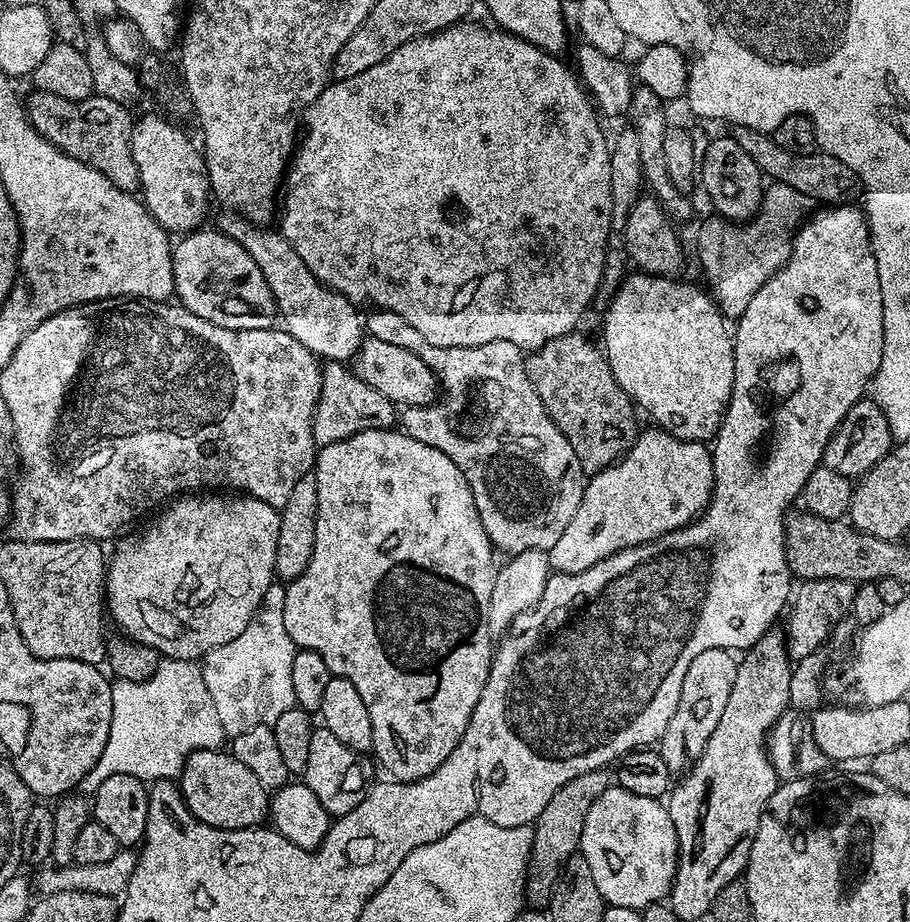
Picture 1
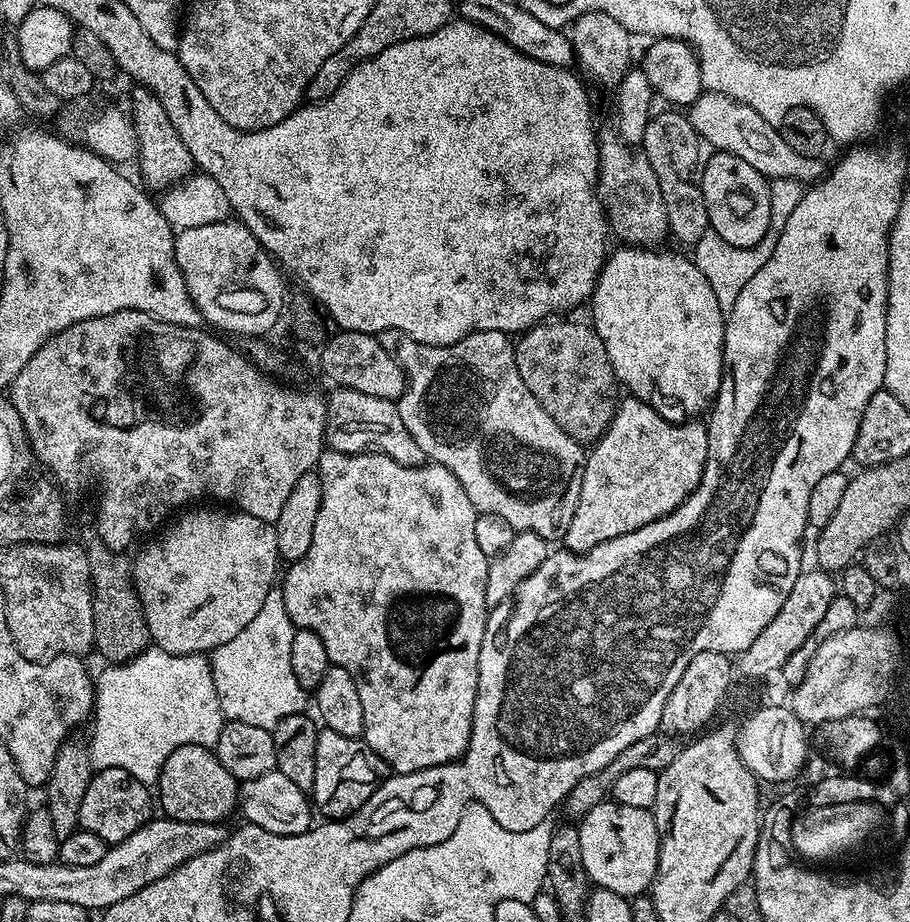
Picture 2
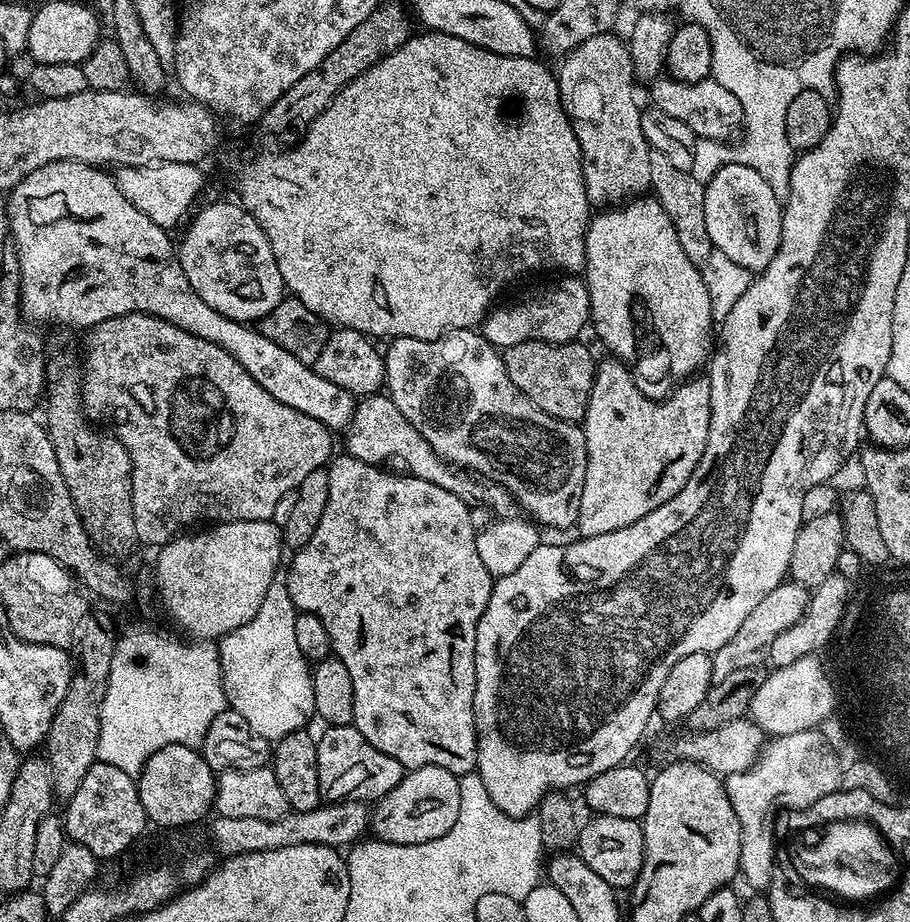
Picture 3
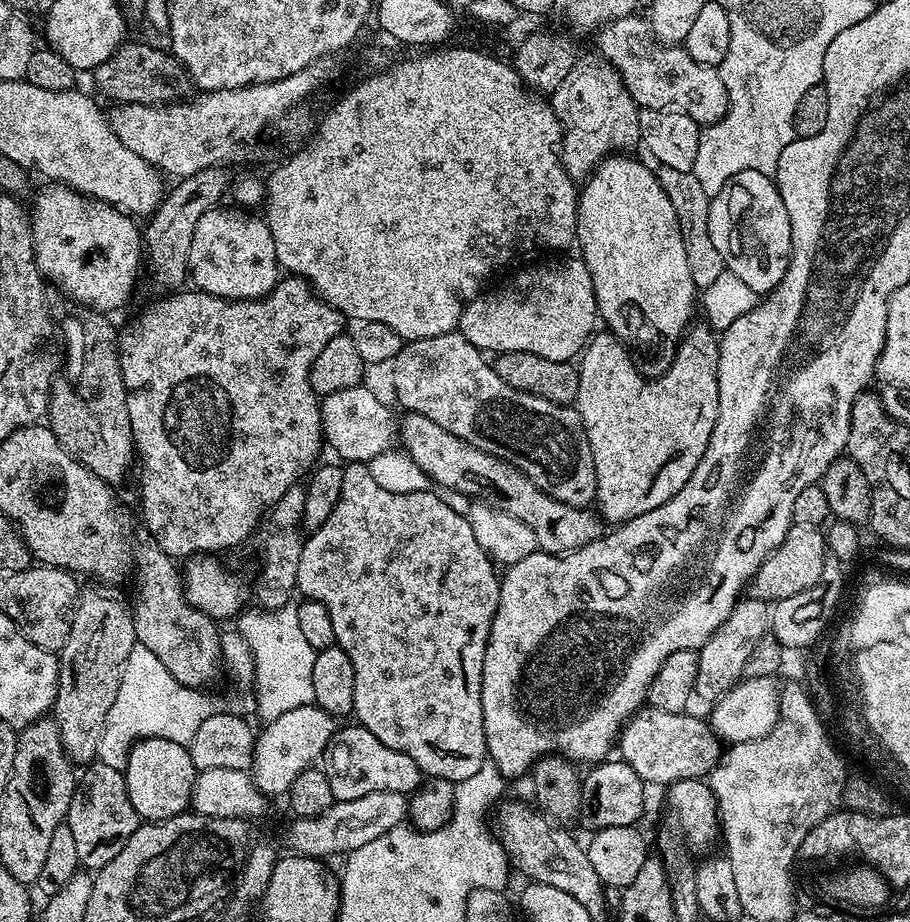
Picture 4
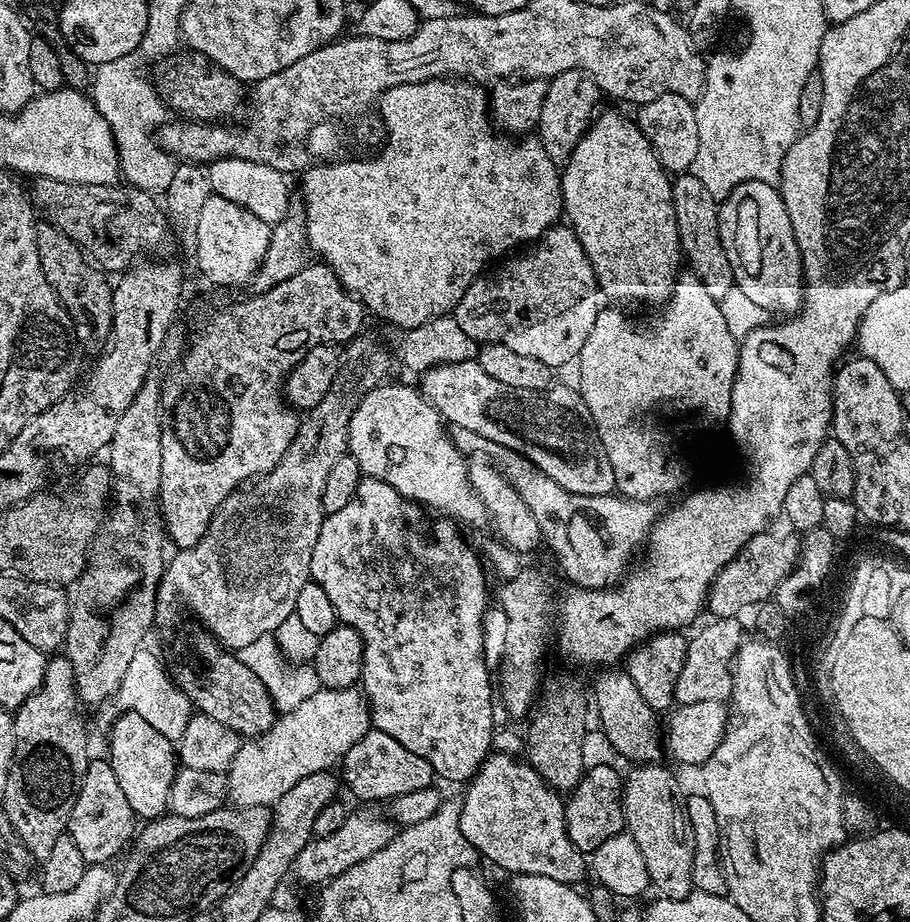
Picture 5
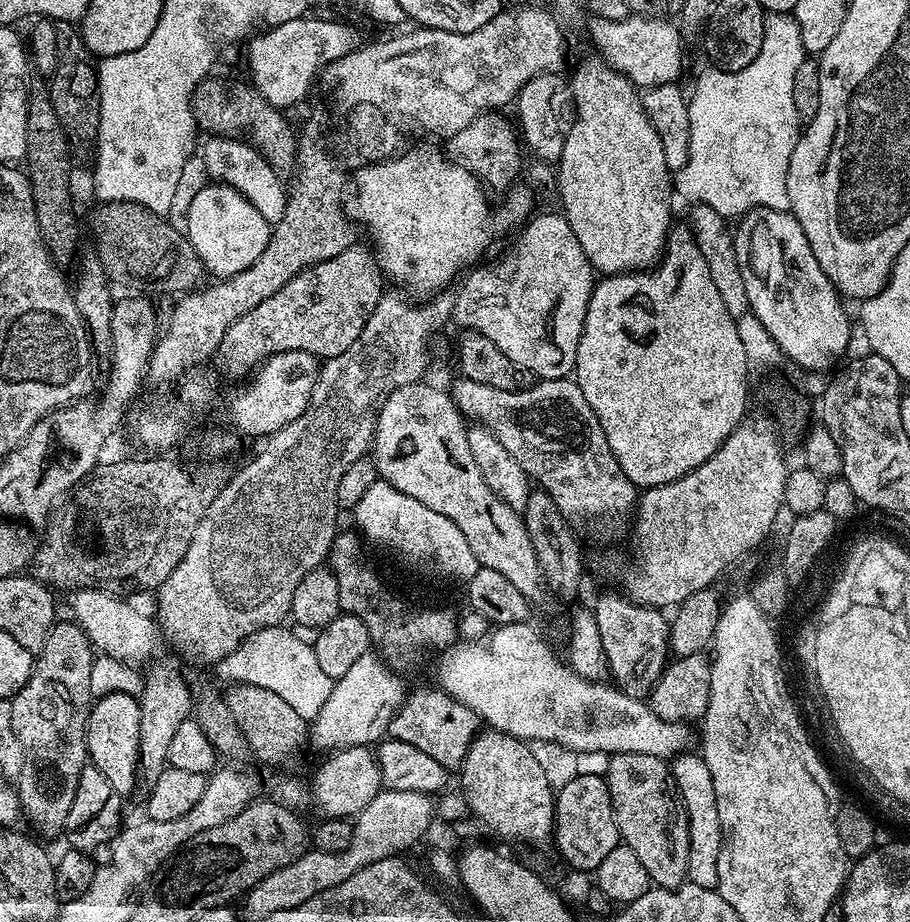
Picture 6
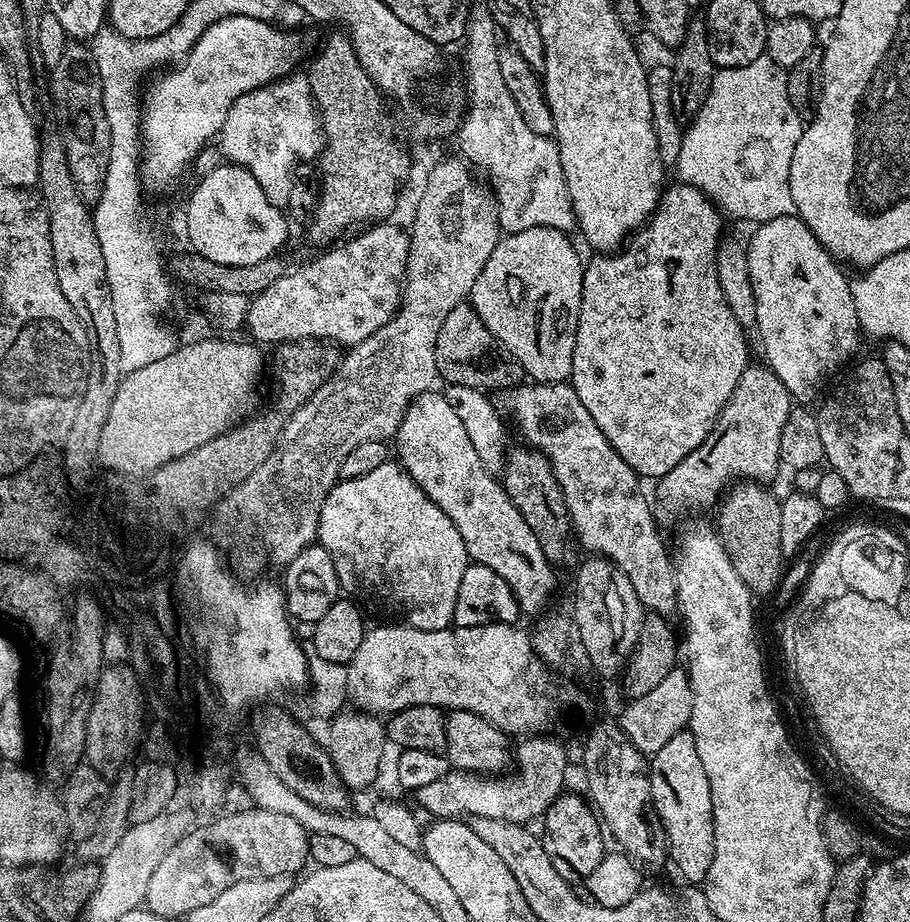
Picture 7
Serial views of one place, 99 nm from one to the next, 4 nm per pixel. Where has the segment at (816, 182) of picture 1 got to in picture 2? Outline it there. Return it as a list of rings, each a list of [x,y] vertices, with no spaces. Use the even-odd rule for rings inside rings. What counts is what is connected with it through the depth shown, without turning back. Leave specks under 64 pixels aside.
[[[704,90],[692,104],[686,108],[686,115],[690,126],[700,135],[709,149],[734,154],[734,158],[742,158],[742,162],[754,166],[758,174],[762,174],[769,181],[790,178],[799,184],[811,186],[817,180],[823,180],[826,175],[826,164],[821,158],[806,158],[806,154],[798,154],[782,138],[779,127],[773,121],[762,118],[758,110],[738,102],[721,92]]]

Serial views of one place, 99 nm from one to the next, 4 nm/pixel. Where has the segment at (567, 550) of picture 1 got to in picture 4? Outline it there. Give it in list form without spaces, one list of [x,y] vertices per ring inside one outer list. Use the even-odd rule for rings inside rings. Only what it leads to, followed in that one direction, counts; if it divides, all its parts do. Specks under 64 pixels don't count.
[[[704,322],[693,323],[685,331],[684,339],[676,347],[672,365],[655,378],[644,375],[632,361],[633,353],[611,332],[597,331],[588,341],[578,360],[580,377],[574,407],[582,418],[586,438],[590,438],[590,454],[594,454],[594,504],[609,525],[619,526],[638,518],[638,514],[658,510],[658,506],[670,502],[670,498],[690,482],[690,474],[694,474],[698,462],[702,462],[702,454],[706,454],[710,434],[714,434],[714,422],[718,422],[719,357],[717,333]]]

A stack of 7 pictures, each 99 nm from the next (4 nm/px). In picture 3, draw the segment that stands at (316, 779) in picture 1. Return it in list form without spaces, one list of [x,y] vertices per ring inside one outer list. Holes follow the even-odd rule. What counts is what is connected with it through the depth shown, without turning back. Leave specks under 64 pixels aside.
[[[334,724],[323,729],[324,733],[319,733],[316,749],[318,750],[318,782],[320,783],[320,794],[325,801],[339,802],[341,800],[358,800],[361,802],[376,802],[381,796],[385,796],[390,790],[394,790],[394,786],[398,786],[398,782],[402,782],[406,769],[402,766],[402,762],[398,762],[398,758],[390,758],[390,754],[382,754],[382,750],[374,750],[374,746],[370,746],[370,742],[366,742],[366,738],[362,738],[362,734],[357,728],[353,728],[351,724]]]

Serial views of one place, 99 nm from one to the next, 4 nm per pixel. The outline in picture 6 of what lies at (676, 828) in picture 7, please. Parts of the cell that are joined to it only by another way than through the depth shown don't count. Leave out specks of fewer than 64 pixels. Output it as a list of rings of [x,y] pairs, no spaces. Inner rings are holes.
[[[689,750],[671,761],[673,782],[688,815],[689,862],[687,883],[703,888],[715,888],[718,882],[718,858],[722,850],[724,835],[722,822],[718,822],[718,798],[714,798],[714,778],[710,778],[710,766],[706,766],[703,755]]]

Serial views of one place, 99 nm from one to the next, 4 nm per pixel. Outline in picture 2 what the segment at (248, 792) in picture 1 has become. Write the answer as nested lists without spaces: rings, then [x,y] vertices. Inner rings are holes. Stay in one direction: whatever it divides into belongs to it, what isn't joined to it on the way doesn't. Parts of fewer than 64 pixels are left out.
[[[197,744],[178,746],[178,750],[166,758],[154,788],[158,793],[159,811],[161,808],[164,811],[161,813],[169,820],[218,824],[227,821],[227,816],[238,808],[237,779],[222,766],[212,748],[203,748]]]

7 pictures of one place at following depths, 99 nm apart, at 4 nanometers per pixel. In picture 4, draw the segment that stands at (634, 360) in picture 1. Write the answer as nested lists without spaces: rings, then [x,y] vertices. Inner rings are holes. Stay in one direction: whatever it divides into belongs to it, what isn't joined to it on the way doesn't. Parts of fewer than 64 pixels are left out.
[[[613,154],[601,159],[600,164],[593,170],[591,176],[583,181],[578,192],[576,202],[576,239],[578,241],[579,255],[585,266],[590,270],[590,278],[594,282],[594,294],[596,295],[596,310],[603,327],[612,335],[617,336],[624,345],[633,353],[645,356],[648,361],[642,364],[645,376],[655,378],[663,374],[672,365],[672,359],[676,357],[676,347],[684,339],[686,329],[693,323],[692,311],[698,308],[698,289],[694,278],[690,278],[690,262],[686,262],[686,246],[682,242],[682,230],[678,226],[678,214],[674,214],[674,206],[670,206],[670,198],[666,198],[666,190],[662,190],[659,175],[651,172],[640,160],[631,160],[628,154]]]

